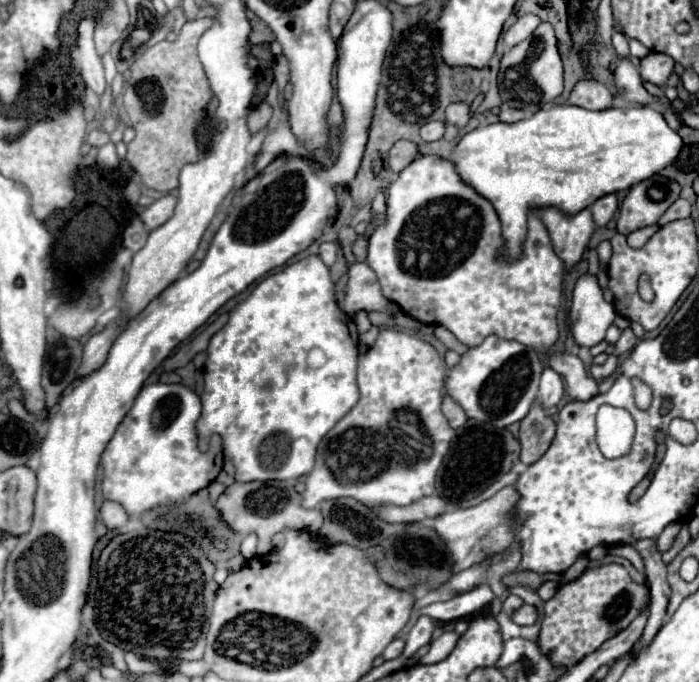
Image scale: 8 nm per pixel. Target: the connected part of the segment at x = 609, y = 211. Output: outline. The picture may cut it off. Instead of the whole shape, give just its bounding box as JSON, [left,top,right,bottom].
[591,194,617,226]

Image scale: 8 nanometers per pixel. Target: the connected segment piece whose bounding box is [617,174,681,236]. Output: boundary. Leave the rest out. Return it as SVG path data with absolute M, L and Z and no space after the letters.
M651 176L635 184L619 208L617 232L629 236L631 232L657 224L661 214L679 198L681 186L665 176Z

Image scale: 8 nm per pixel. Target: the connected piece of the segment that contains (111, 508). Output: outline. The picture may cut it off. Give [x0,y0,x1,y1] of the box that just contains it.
[99,500,129,528]

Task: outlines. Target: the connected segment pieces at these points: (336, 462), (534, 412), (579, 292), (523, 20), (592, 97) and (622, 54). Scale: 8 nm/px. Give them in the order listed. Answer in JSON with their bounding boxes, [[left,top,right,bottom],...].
[[303,328,453,508],[517,402,555,466],[571,276,617,348],[503,14,541,48],[569,80,615,110],[611,32,629,58]]

